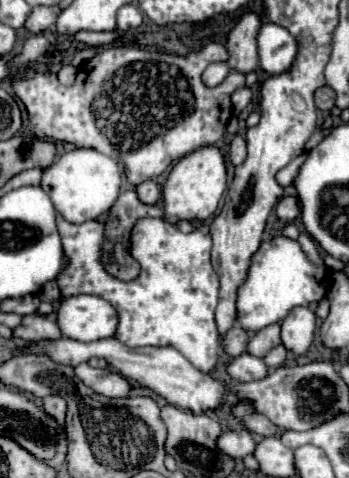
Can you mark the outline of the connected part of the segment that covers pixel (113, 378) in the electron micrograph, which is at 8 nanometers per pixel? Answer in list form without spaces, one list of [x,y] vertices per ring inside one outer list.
[[[80,364],[74,368],[74,372],[96,394],[102,394],[108,398],[122,398],[122,396],[128,396],[130,392],[130,382],[114,370],[100,370],[88,364]]]

